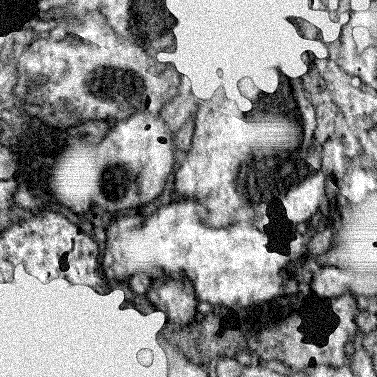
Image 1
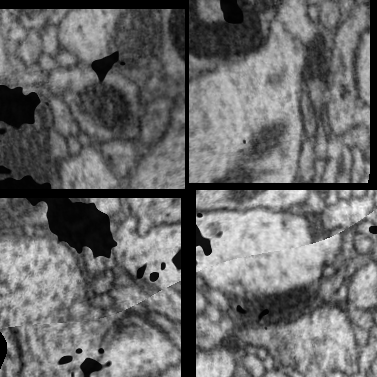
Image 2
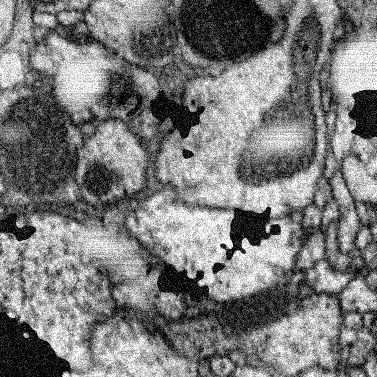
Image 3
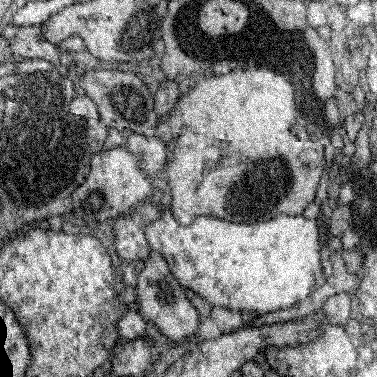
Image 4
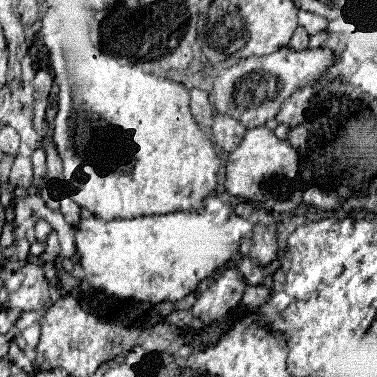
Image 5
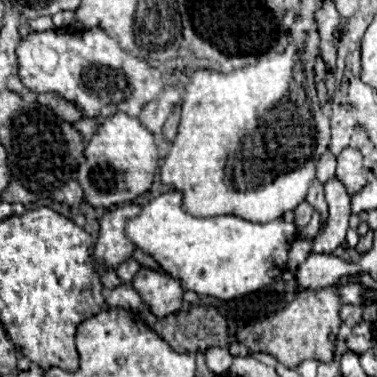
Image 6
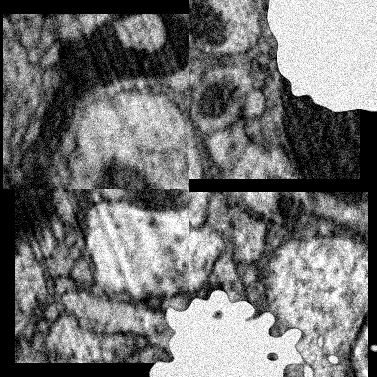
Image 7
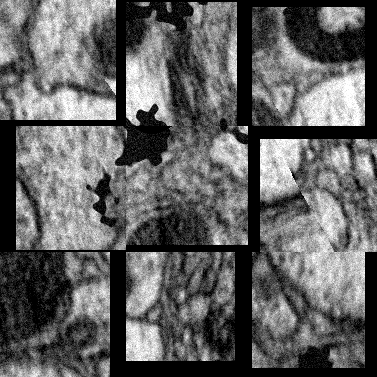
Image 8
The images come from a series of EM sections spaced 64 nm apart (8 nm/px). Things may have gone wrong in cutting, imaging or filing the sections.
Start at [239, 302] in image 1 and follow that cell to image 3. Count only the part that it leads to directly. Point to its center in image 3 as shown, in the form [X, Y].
[221, 256]

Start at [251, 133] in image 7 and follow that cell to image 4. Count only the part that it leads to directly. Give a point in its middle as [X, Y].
[116, 139]

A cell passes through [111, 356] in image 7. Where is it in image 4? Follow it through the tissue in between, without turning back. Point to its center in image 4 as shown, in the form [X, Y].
[334, 358]

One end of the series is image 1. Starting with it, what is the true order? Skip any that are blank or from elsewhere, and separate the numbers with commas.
1, 6, 3, 5, 2, 8, 4, 7

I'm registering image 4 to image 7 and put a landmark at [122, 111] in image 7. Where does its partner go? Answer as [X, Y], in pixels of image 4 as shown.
[243, 96]

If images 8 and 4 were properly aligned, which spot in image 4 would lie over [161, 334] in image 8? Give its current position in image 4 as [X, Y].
[319, 230]

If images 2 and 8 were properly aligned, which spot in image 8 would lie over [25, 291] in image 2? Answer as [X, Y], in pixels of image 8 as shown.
[68, 158]

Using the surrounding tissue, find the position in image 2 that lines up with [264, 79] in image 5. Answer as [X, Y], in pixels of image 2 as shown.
[90, 89]

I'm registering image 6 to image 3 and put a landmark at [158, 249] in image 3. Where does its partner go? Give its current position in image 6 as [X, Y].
[155, 254]

